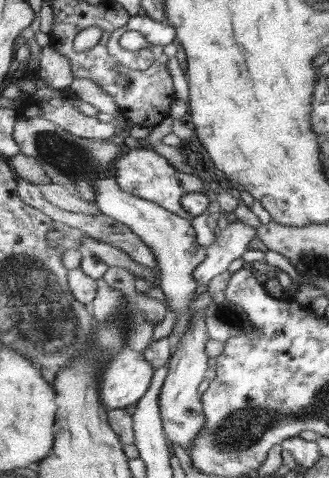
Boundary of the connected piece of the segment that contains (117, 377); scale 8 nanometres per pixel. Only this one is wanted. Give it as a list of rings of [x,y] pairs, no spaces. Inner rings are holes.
[[[132,348],[110,355],[100,378],[101,401],[108,409],[137,404],[149,391],[155,372],[144,354]]]

